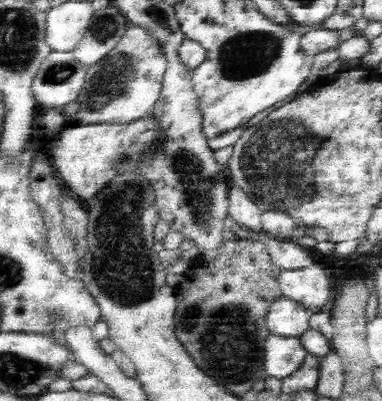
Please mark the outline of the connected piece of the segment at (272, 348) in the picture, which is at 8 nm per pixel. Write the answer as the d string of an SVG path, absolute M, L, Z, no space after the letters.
M269 332L263 353L265 374L282 379L295 371L306 354L299 337L284 337Z

